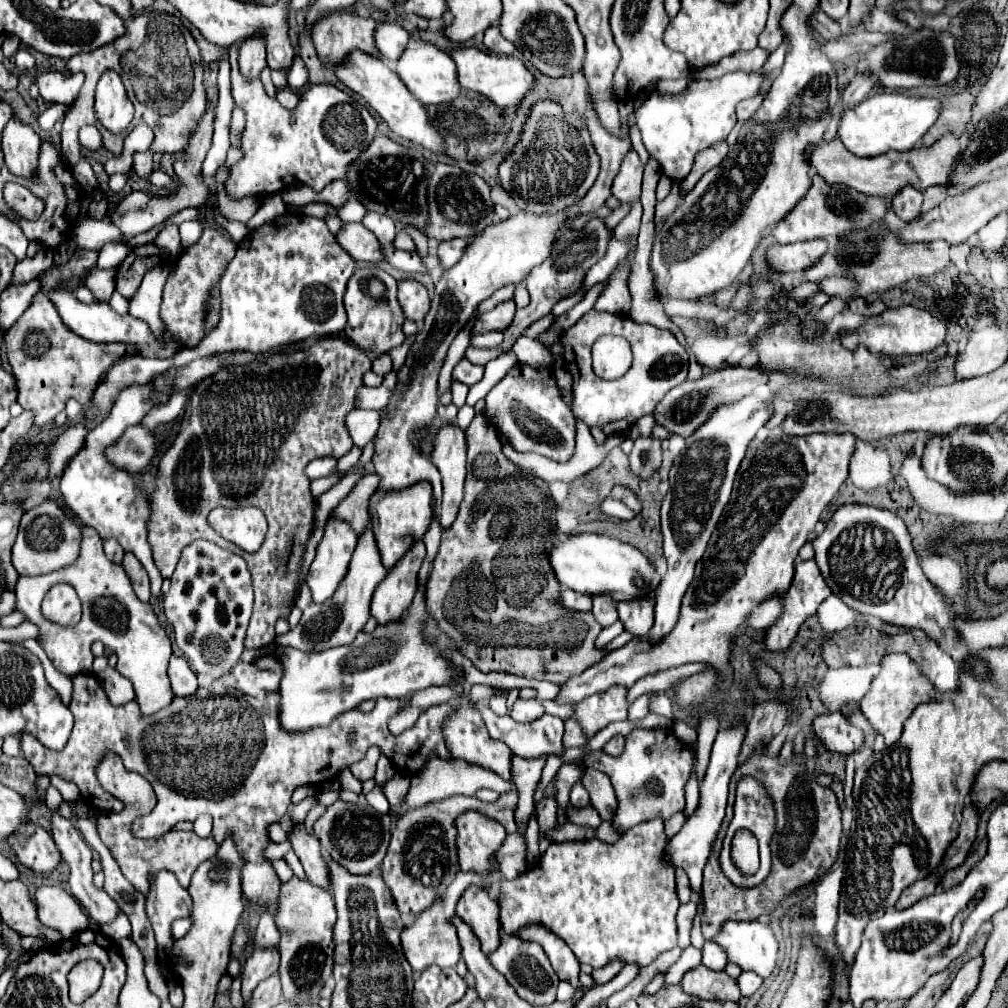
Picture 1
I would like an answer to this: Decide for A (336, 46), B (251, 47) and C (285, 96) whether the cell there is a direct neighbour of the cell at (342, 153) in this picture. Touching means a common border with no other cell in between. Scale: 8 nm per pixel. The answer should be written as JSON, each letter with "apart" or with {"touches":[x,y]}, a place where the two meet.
{"A":"apart","B":{"touches":[240,69]},"C":{"touches":[286,107]}}

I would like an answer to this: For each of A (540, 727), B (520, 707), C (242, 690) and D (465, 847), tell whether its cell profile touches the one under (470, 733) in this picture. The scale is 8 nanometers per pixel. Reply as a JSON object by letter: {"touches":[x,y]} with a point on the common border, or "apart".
{"A":{"touches":[488,731]},"B":"apart","C":{"touches":[443,734]},"D":"apart"}

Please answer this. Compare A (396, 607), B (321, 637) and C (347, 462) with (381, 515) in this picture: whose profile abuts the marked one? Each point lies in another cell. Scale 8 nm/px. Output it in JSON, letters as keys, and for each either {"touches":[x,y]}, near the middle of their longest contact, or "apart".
{"A":{"touches":[406,553]},"B":{"touches":[377,546]},"C":"apart"}

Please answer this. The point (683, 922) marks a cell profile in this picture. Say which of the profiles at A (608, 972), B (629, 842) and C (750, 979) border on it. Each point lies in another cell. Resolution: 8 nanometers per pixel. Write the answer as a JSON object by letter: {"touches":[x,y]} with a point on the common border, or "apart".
{"A":"apart","B":{"touches":[676,924]},"C":"apart"}

